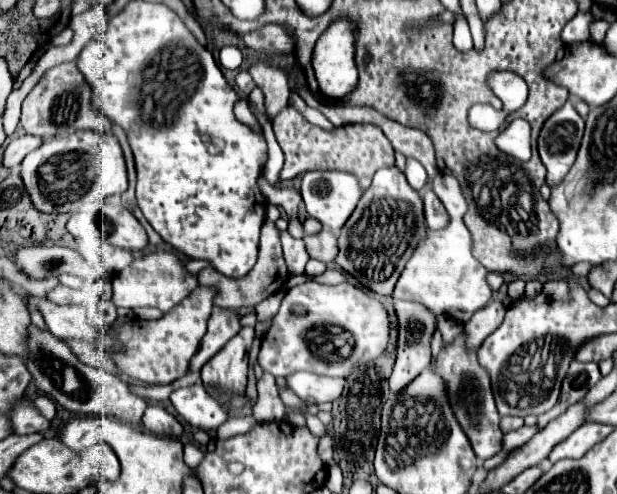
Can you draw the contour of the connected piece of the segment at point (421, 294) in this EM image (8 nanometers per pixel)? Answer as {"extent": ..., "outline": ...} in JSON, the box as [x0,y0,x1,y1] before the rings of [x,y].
{"extent":[393,173,493,325],"outline":[[[439,173],[433,180],[432,189],[445,202],[449,223],[439,231],[427,229],[427,237],[417,245],[415,255],[409,259],[405,271],[401,273],[393,297],[417,301],[427,305],[427,309],[433,313],[453,317],[457,323],[465,325],[475,311],[489,303],[493,291],[487,283],[487,269],[473,257],[473,239],[463,223],[467,201],[461,193],[459,182],[452,175]]]}

